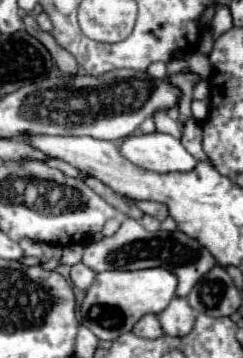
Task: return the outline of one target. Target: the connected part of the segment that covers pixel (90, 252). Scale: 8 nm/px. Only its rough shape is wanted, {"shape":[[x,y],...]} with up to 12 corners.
{"shape":[[125,218],[85,246],[93,272],[167,268],[177,296],[215,266],[181,230],[147,232]]}

